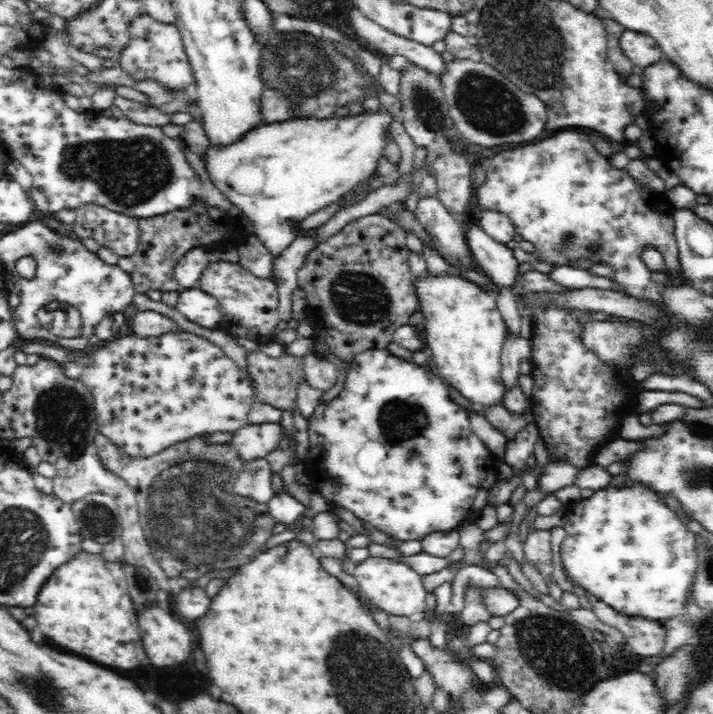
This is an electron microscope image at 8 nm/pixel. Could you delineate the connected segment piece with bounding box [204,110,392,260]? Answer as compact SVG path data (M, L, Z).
M382 110L380 114L364 114L356 115L356 118L348 115L348 118L332 118L330 117L299 117L298 119L289 119L288 121L276 122L271 124L261 124L252 132L248 132L246 136L242 136L242 140L238 140L238 144L232 143L230 148L210 148L208 146L208 152L206 152L206 158L204 158L204 166L206 166L206 172L212 180L212 184L226 197L232 205L237 206L240 212L244 213L244 216L252 222L254 226L253 233L256 235L260 242L264 243L264 246L271 252L274 260L278 259L282 250L288 248L288 244L292 242L294 235L298 233L298 226L302 224L302 220L314 212L318 212L321 208L331 203L338 202L342 198L350 194L350 190L364 178L368 178L374 170L376 170L376 162L384 150L384 144L386 144L386 134L388 134L388 126L390 126L392 118L386 110Z

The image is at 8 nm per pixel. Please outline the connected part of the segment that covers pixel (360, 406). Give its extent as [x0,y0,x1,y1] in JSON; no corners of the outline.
[308,348,498,540]

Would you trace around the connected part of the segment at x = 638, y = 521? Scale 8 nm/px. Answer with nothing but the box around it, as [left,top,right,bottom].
[561,481,696,620]

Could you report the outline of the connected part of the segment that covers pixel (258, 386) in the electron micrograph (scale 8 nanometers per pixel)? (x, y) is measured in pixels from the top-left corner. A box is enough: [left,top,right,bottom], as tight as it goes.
[247,350,305,410]

